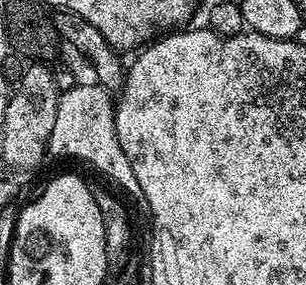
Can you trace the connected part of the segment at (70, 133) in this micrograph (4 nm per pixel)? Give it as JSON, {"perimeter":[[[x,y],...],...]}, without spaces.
{"perimeter":[[[89,82],[82,86],[81,83],[74,84],[70,90],[60,91],[61,99],[55,112],[55,128],[51,128],[48,153],[57,158],[78,158],[94,166],[99,173],[110,178],[110,183],[118,182],[138,204],[144,203],[143,188],[139,188],[139,180],[135,180],[135,172],[131,172],[131,160],[127,160],[127,152],[123,152],[115,132],[114,95]]]}

